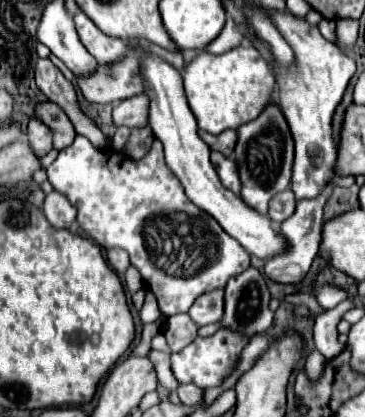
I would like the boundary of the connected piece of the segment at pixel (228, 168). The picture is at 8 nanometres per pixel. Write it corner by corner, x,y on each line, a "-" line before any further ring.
211,152
211,162
223,182
225,188
229,188
231,192
239,194
241,190
241,182
239,182
239,176
237,176
237,166
235,166
235,160
233,158
225,158
223,154
219,152

